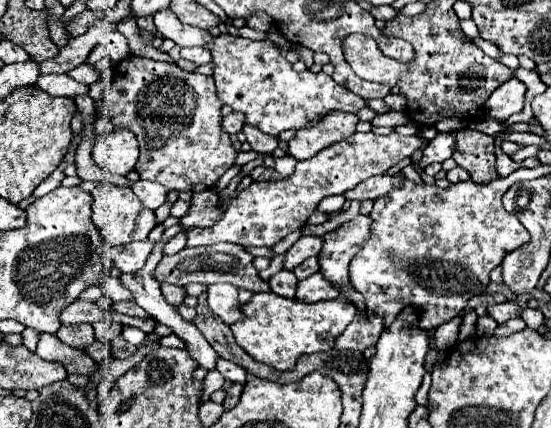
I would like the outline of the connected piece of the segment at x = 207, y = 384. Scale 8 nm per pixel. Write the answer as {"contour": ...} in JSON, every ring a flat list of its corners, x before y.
{"contour":[[208,371,206,379,204,379,204,389,202,389,202,401,208,401,210,395,218,389,222,389,224,385,224,377,218,371]]}

